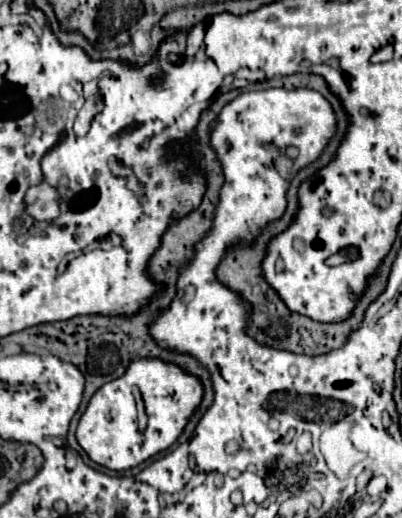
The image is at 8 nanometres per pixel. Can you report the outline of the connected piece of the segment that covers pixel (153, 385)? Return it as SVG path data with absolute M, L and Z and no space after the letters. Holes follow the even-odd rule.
M158 360L132 362L122 378L104 384L90 400L76 430L78 444L90 456L92 462L106 466L108 470L130 470L150 456L170 448L182 434L188 418L202 400L202 384L182 372L178 366L162 364ZM132 388L142 392L142 406L148 416L146 430L138 428L138 412Z

